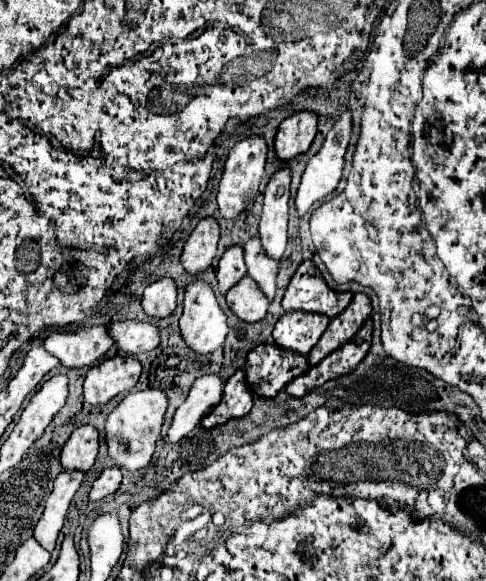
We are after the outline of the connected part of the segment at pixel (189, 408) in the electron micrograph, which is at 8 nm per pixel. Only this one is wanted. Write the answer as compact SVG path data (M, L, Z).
M204 375L196 379L186 401L176 409L172 425L168 429L168 443L176 445L206 417L222 399L222 381L218 375Z

